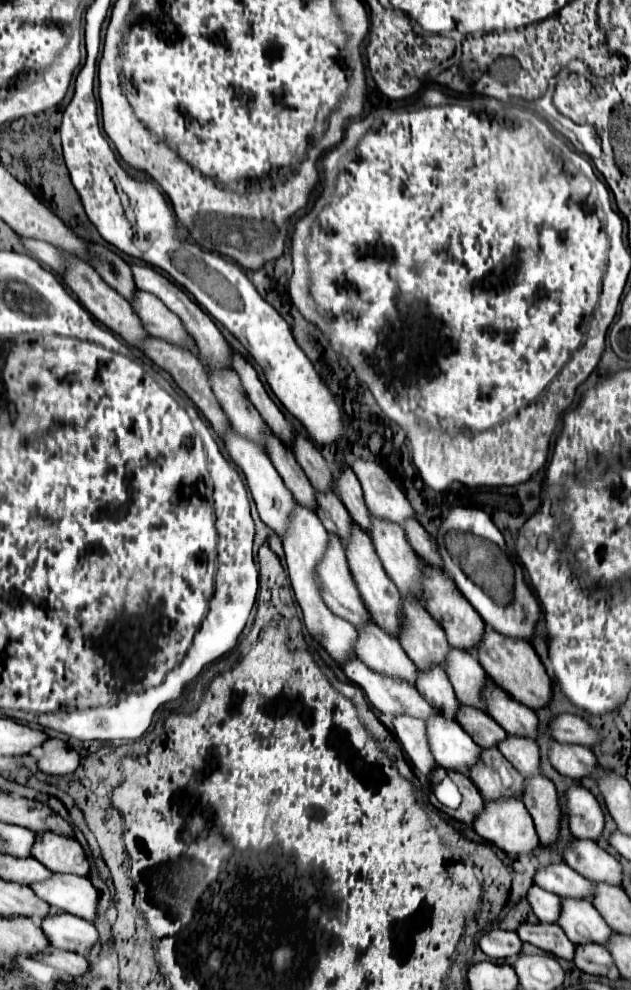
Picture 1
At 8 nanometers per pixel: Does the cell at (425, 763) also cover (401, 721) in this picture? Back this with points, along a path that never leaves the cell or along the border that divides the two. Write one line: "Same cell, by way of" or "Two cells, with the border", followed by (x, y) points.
Same cell, by way of (409, 743)

